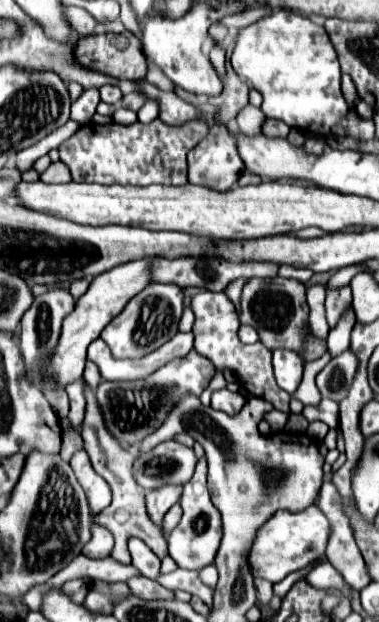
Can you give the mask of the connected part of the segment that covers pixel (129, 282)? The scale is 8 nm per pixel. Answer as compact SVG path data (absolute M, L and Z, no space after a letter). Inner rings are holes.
M143 258L143 260L133 260L133 262L127 262L127 264L115 266L113 270L93 278L89 290L77 300L75 310L65 318L59 344L57 344L55 352L53 352L53 358L47 364L47 366L51 366L51 372L55 374L55 378L63 386L67 386L69 382L81 378L83 368L85 368L87 346L93 340L99 338L105 324L109 324L113 320L113 316L117 316L135 294L139 294L149 282L153 282L151 274L153 274L153 264L151 264L151 260Z

